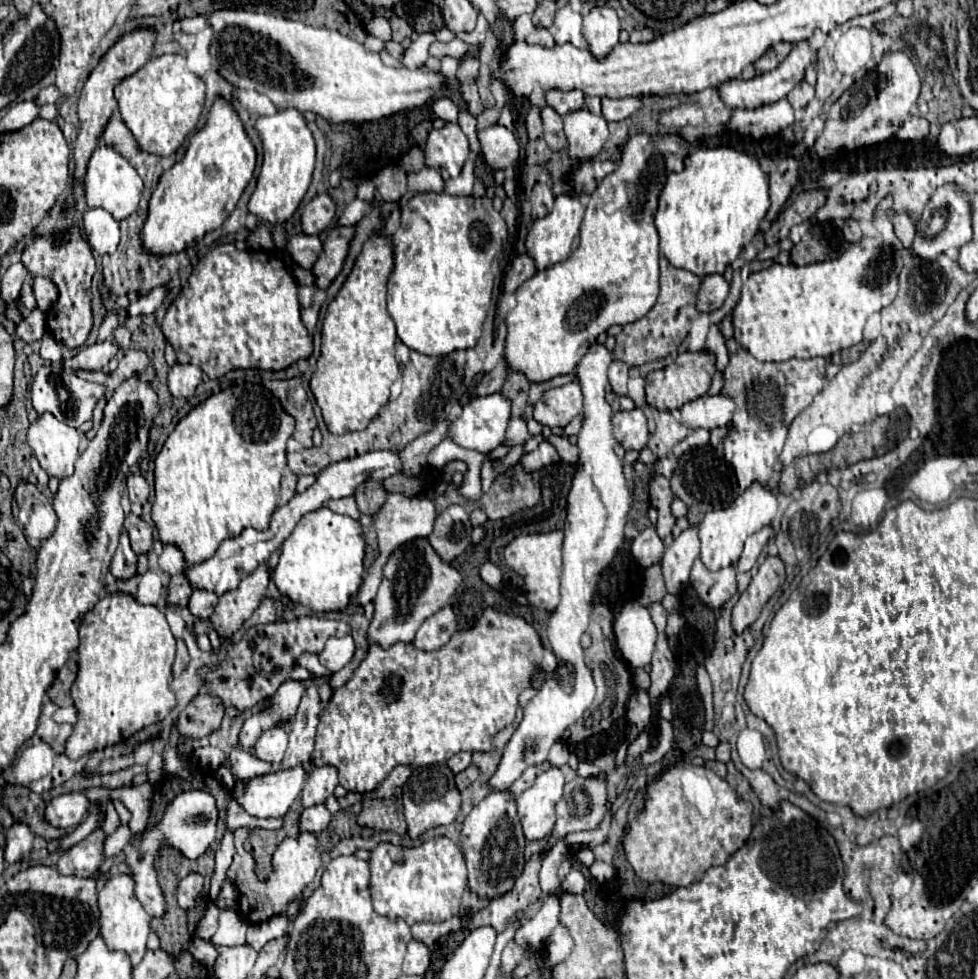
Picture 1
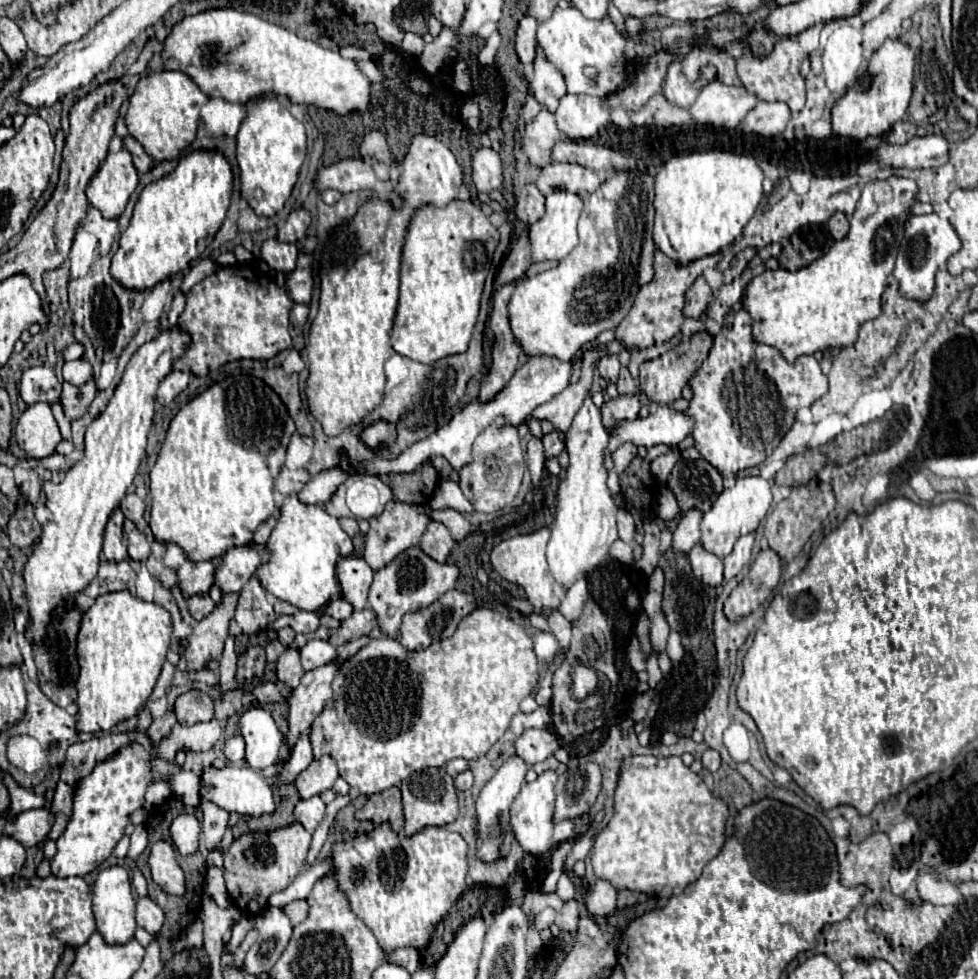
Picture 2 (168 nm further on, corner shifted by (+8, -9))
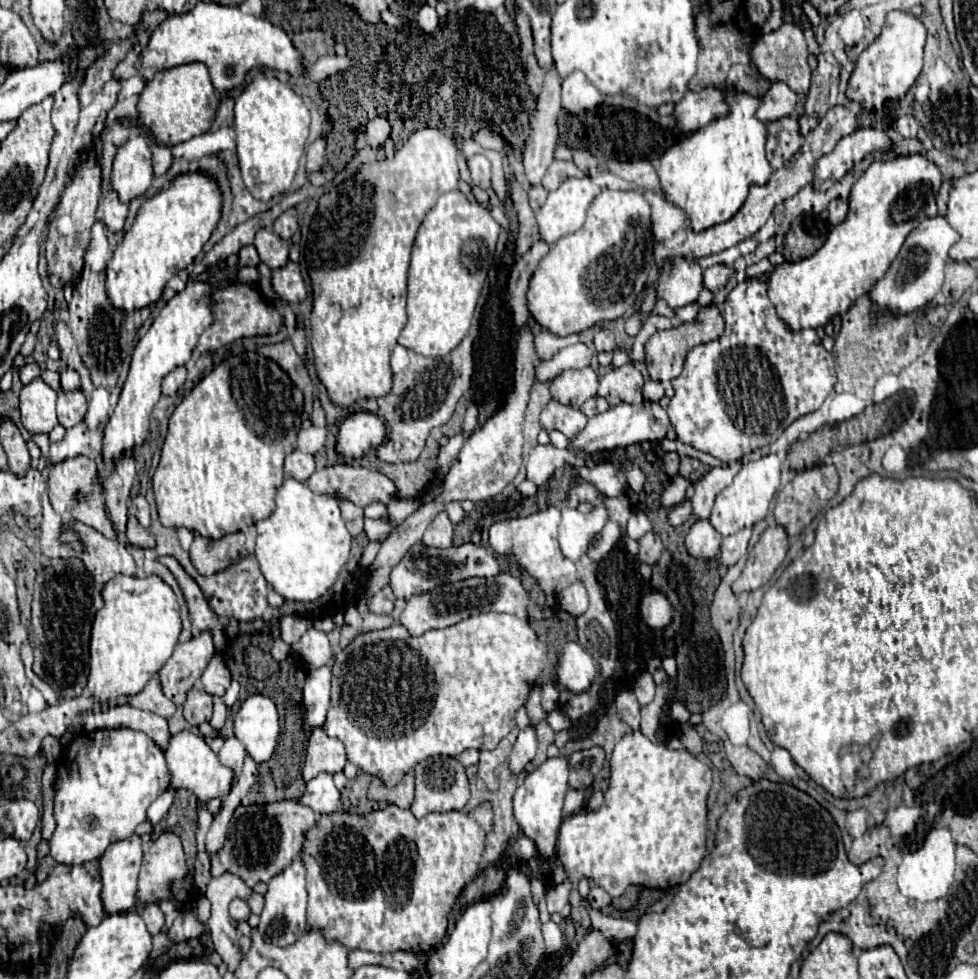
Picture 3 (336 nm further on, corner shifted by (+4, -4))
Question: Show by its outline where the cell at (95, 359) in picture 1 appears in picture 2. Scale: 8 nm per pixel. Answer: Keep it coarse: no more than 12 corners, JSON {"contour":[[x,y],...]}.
{"contour":[[86,360],[64,364],[64,380],[82,386],[92,380]]}

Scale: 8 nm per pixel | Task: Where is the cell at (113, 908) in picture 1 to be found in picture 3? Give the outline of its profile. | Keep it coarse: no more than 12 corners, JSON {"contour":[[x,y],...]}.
{"contour":[[130,835],[100,857],[106,913],[136,905],[142,839]]}

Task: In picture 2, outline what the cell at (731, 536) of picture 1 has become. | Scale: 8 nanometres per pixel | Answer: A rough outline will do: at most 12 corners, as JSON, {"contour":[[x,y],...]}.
{"contour":[[738,478],[700,524],[702,548],[726,558],[758,528],[772,492]]}

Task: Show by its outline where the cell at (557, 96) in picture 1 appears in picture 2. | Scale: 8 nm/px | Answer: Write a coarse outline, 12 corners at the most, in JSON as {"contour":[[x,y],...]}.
{"contour":[[544,58],[534,60],[530,90],[548,112],[566,94],[560,70]]}

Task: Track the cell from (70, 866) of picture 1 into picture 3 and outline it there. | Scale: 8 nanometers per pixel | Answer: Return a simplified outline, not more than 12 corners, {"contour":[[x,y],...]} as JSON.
{"contour":[[82,731],[56,761],[50,855],[98,859],[170,785],[142,731]]}

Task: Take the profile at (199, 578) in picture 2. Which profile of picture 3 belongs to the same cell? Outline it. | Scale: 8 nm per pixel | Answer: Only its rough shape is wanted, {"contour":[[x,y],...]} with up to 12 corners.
{"contour":[[244,531],[214,541],[197,535],[190,547],[198,573],[218,573],[238,559]]}

